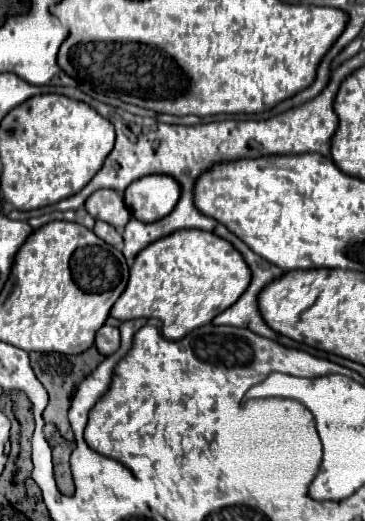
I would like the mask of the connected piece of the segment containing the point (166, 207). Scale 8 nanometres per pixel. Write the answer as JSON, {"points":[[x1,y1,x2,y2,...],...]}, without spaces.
{"points":[[163,174,143,176,127,186,123,192,125,206,131,208,133,218,141,222,155,222,167,216,179,200,179,186,173,178]]}

